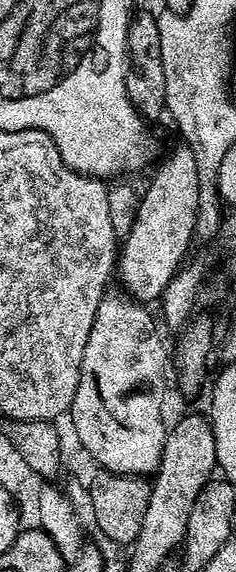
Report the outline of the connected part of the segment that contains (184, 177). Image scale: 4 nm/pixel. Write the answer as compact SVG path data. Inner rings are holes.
M178 144L163 158L164 155L155 167L152 183L140 194L140 207L130 232L118 246L118 282L120 278L128 296L141 304L155 303L163 295L172 277L189 257L188 246L193 245L198 208L198 171L194 152L185 144Z

